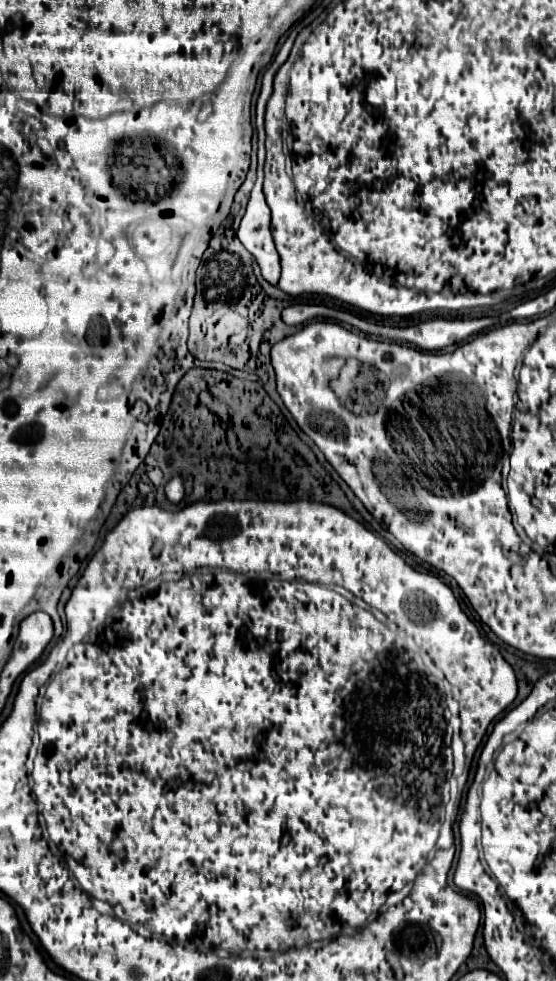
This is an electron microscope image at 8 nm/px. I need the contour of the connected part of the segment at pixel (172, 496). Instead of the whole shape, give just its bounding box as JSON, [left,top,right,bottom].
[165,477,185,503]

